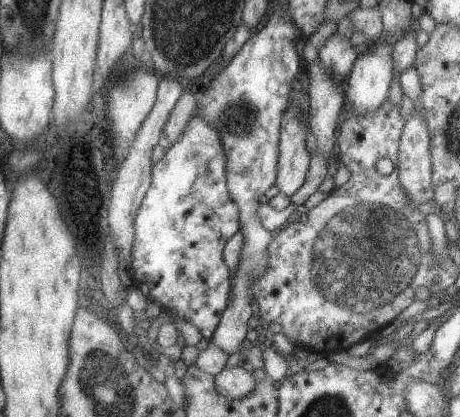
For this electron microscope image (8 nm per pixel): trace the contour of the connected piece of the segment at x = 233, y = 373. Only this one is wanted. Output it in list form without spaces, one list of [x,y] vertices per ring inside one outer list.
[[[242,364],[223,368],[214,376],[214,386],[223,398],[237,400],[250,395],[256,387],[256,381],[253,379],[250,369]]]

